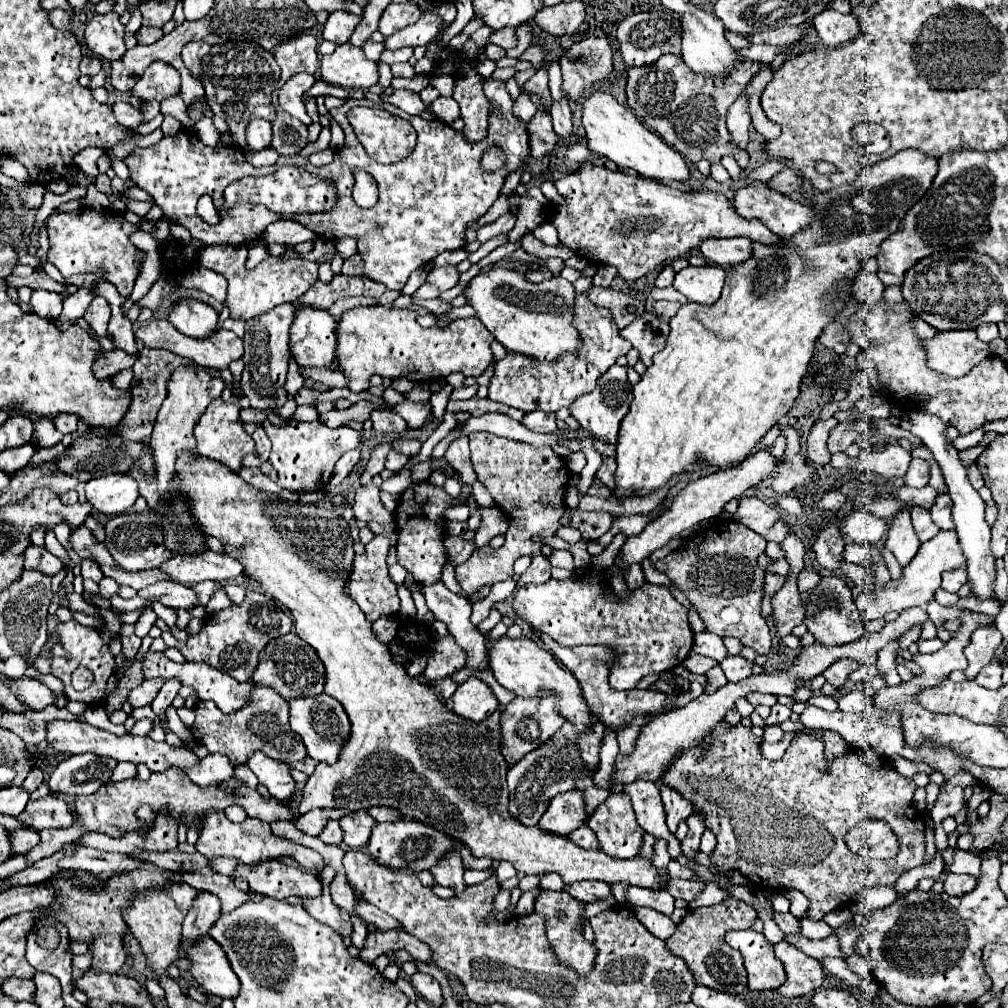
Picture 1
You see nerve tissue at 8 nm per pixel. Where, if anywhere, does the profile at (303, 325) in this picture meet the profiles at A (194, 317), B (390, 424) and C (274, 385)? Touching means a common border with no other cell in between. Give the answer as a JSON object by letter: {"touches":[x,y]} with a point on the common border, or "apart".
{"A":"apart","B":"apart","C":{"touches":[289,332]}}

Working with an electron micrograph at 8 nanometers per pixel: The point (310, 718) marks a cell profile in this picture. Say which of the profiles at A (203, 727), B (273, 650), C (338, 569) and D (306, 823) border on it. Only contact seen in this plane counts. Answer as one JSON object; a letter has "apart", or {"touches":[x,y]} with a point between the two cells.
{"A":{"touches":[295,731]},"B":{"touches":[305,695]},"C":{"touches":[350,726]},"D":"apart"}

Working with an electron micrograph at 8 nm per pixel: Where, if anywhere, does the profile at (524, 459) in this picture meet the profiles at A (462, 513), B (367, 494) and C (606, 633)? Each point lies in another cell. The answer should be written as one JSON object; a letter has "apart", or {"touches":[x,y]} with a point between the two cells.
{"A":"apart","B":"apart","C":{"touches":[533,583]}}

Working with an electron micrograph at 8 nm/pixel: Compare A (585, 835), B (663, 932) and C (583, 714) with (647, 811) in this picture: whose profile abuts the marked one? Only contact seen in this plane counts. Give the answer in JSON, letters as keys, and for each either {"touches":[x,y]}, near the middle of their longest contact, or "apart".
{"A":"apart","B":"apart","C":"apart"}

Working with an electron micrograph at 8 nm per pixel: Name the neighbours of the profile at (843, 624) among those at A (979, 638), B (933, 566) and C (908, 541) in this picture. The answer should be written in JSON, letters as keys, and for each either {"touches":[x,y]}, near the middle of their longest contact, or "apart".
{"A":"apart","B":{"touches":[858,610]},"C":"apart"}

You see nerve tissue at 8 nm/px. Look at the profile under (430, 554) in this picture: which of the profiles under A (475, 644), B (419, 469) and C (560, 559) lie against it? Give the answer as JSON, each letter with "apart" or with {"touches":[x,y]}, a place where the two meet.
{"A":{"touches":[432,584]},"B":{"touches":[421,481]},"C":"apart"}

